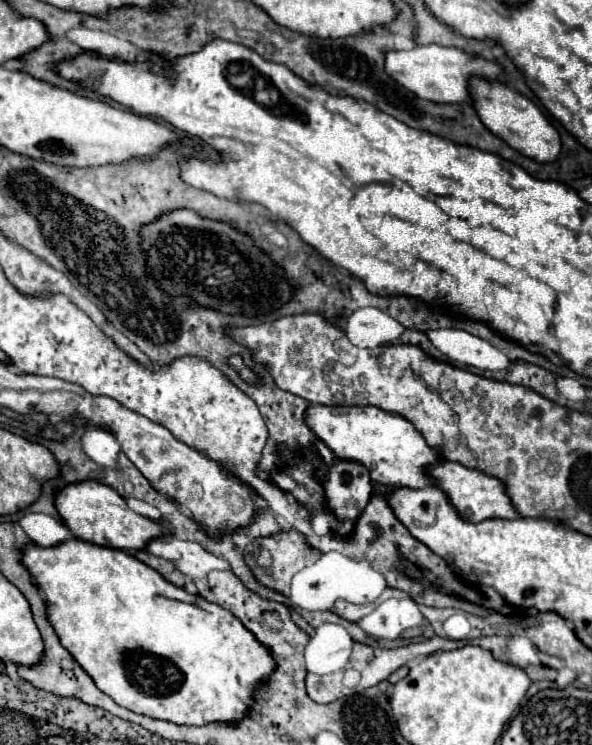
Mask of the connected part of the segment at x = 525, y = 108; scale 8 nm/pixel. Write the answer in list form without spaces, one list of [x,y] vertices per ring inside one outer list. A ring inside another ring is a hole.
[[[482,79],[470,81],[470,93],[474,93],[474,107],[478,109],[482,123],[494,135],[502,137],[512,149],[520,151],[522,155],[526,155],[538,163],[552,163],[558,159],[558,155],[562,151],[560,133],[528,97],[512,91],[504,83],[488,83]]]

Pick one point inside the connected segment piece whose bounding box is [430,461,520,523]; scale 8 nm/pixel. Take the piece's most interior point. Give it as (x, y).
(477, 496)

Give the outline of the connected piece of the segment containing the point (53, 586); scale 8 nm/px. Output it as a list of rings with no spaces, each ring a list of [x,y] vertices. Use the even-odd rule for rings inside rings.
[[[66,539],[54,547],[40,547],[36,543],[28,543],[22,549],[22,565],[28,569],[30,577],[34,579],[36,587],[42,591],[44,595],[44,605],[46,605],[46,617],[50,621],[50,625],[54,627],[62,647],[76,659],[76,663],[86,669],[86,673],[92,677],[92,681],[96,683],[96,687],[100,691],[104,691],[106,695],[110,695],[118,705],[140,713],[140,715],[148,715],[154,719],[164,719],[164,721],[172,721],[176,725],[206,725],[212,721],[222,721],[222,723],[234,723],[238,719],[242,719],[242,715],[248,711],[248,701],[252,699],[252,691],[256,689],[258,683],[264,681],[264,677],[268,673],[274,671],[276,663],[270,655],[270,649],[260,645],[256,641],[256,637],[224,607],[210,603],[206,599],[200,599],[196,595],[186,593],[182,587],[172,585],[170,581],[166,581],[158,571],[154,571],[152,567],[148,567],[146,563],[138,561],[134,555],[122,551],[122,549],[112,549],[112,547],[102,547],[102,545],[94,545],[88,543],[84,539]]]

